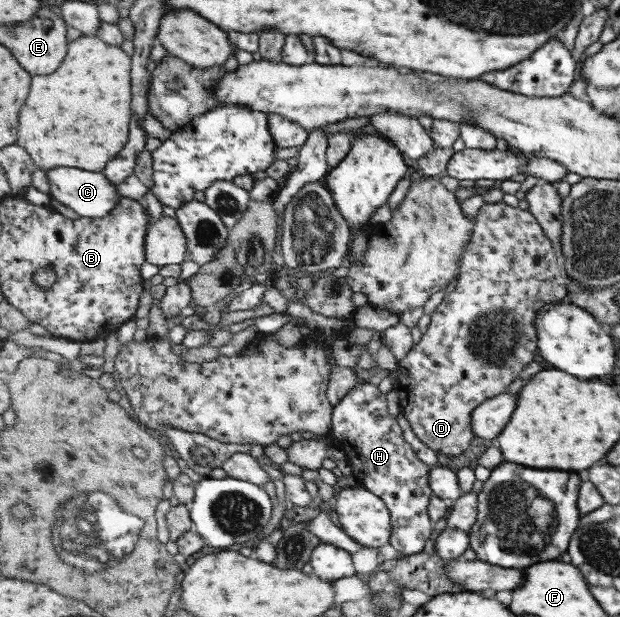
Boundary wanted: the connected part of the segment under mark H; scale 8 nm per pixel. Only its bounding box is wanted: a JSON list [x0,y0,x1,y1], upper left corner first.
[331,381,434,556]

